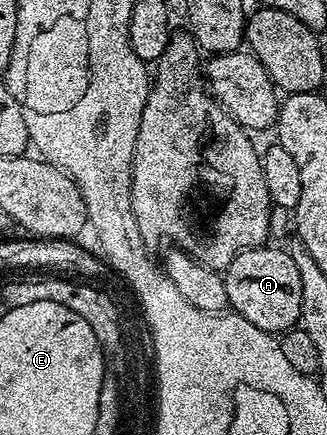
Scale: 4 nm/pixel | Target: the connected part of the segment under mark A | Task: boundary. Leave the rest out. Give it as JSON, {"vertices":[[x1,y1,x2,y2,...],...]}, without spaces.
{"vertices":[[247,248,244,252,239,252,230,262,228,268,223,269,224,285,226,286,226,296,228,298,228,308,233,313,246,322,258,326,258,330,271,332,273,334,283,334,299,325,302,320,304,303,302,302,302,278,298,266,294,264,291,251,283,252,280,248]]}

